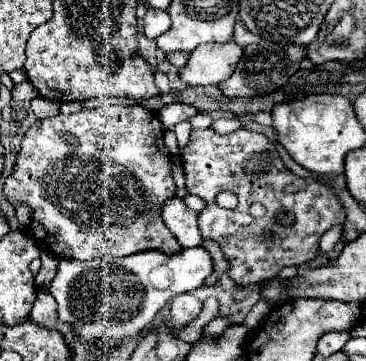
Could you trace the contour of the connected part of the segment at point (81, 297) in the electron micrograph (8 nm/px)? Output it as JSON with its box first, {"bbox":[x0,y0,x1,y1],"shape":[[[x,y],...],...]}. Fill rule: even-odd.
{"bbox":[49,246,213,345],"shape":[[[202,246],[183,249],[173,257],[165,257],[157,251],[135,253],[133,257],[123,257],[113,263],[103,263],[101,259],[61,259],[49,293],[59,305],[61,321],[71,323],[83,343],[97,345],[103,337],[123,341],[125,337],[141,335],[171,297],[201,287],[211,273],[213,261]]]}

